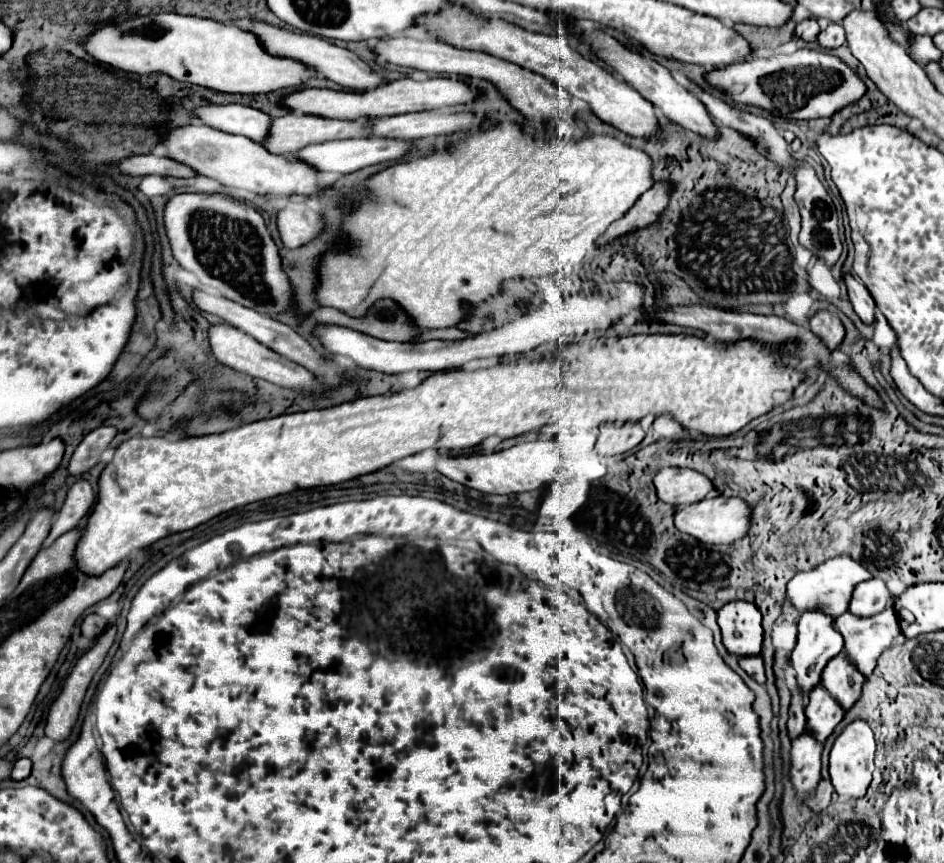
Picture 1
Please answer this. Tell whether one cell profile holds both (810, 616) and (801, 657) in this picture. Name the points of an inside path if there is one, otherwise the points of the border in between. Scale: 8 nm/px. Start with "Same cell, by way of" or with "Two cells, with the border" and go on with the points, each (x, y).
Same cell, by way of (810, 636)

